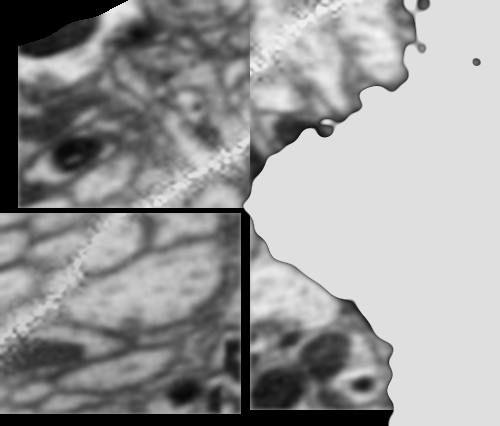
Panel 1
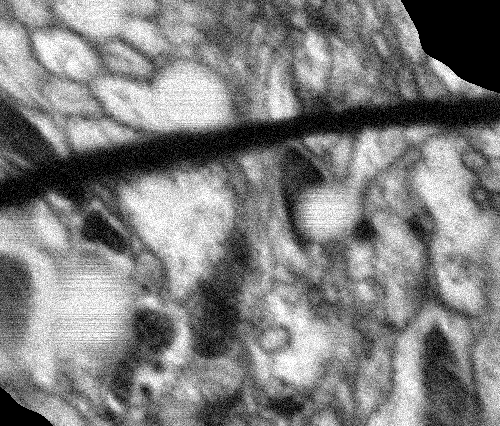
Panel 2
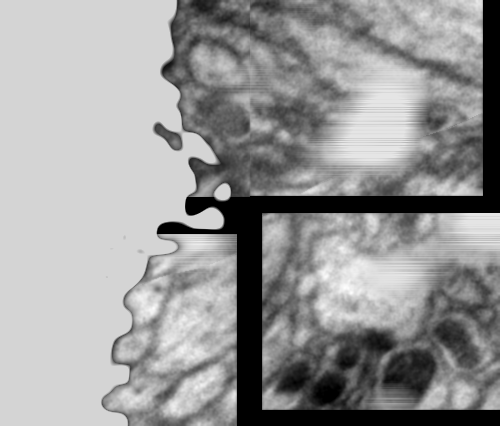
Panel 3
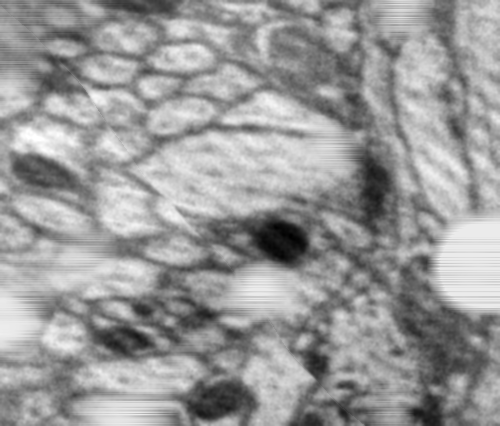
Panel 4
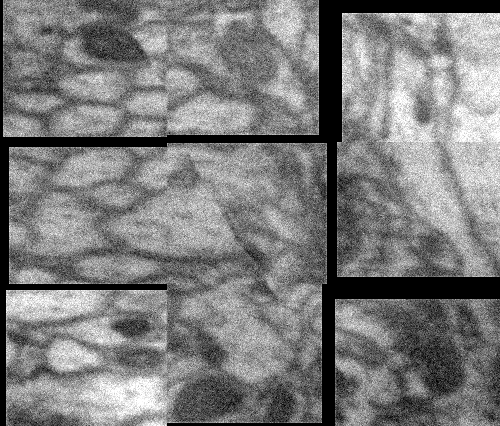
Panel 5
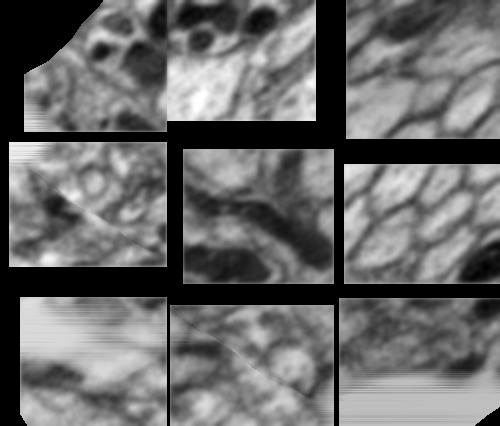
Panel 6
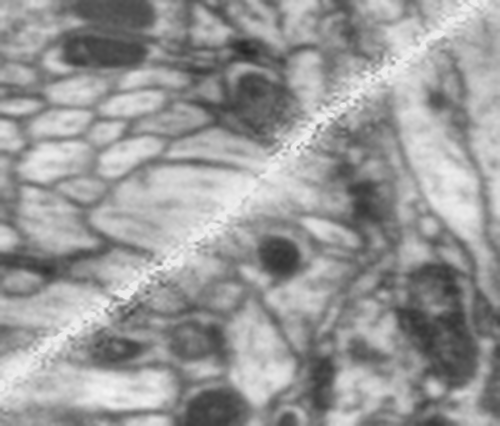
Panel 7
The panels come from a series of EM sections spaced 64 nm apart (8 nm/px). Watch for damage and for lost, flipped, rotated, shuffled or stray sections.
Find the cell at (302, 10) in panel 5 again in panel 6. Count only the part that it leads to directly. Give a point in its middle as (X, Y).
(292, 368)

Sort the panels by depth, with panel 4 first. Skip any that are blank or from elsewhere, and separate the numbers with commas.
4, 7, 5, 3, 6, 1, 2

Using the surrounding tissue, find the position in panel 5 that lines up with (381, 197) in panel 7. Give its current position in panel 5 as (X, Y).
(360, 194)

